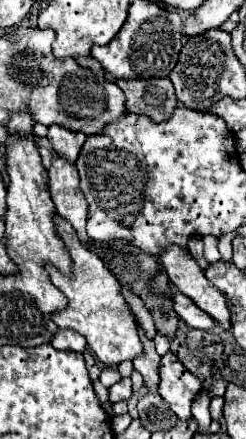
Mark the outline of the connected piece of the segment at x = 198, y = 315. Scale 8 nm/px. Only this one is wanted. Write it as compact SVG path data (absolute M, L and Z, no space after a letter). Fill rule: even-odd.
M173 290L173 310L177 312L177 316L191 328L199 328L199 330L209 330L215 326L213 318L209 318L201 308L197 308L193 304L193 300L189 300L187 296L183 296L179 290Z

